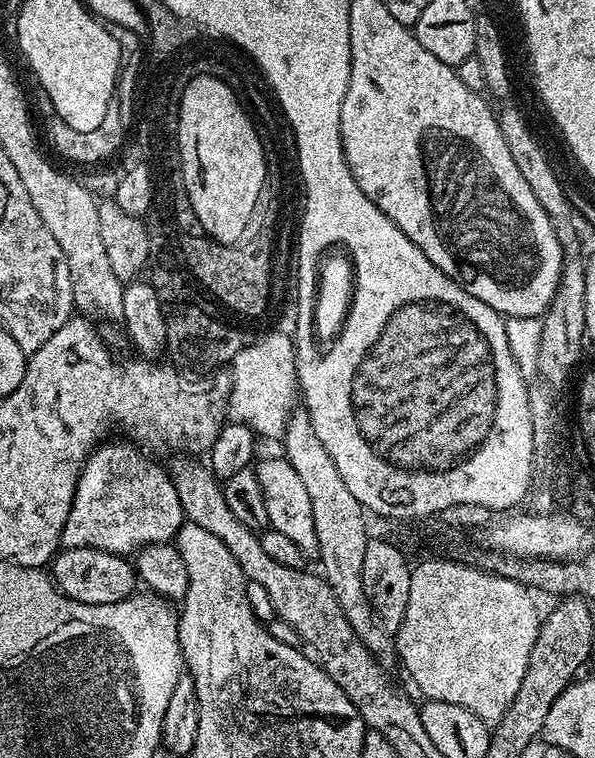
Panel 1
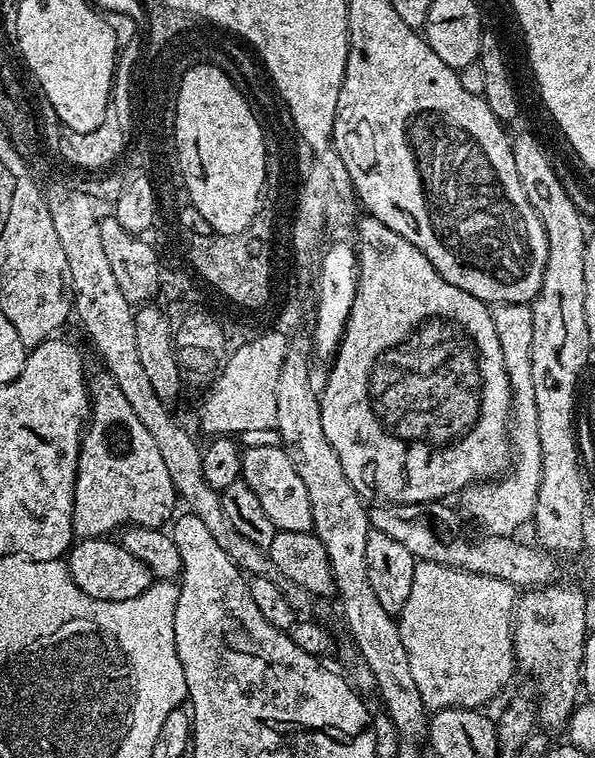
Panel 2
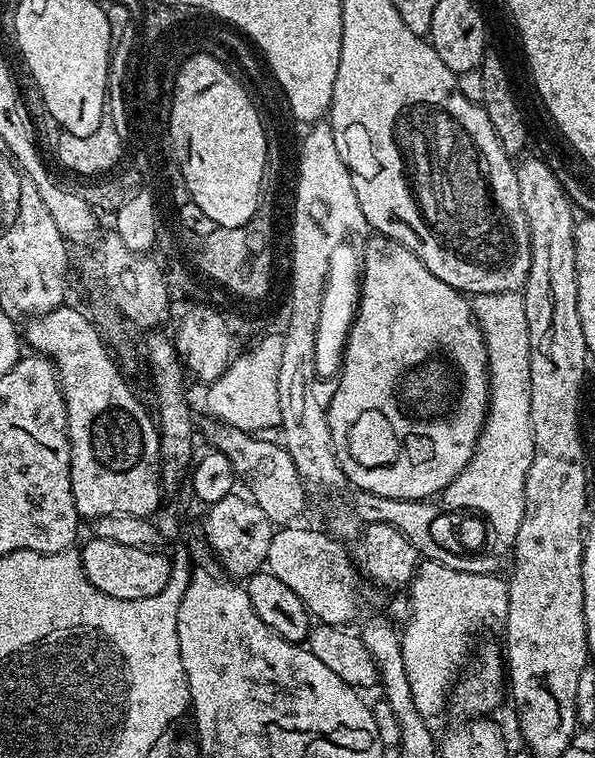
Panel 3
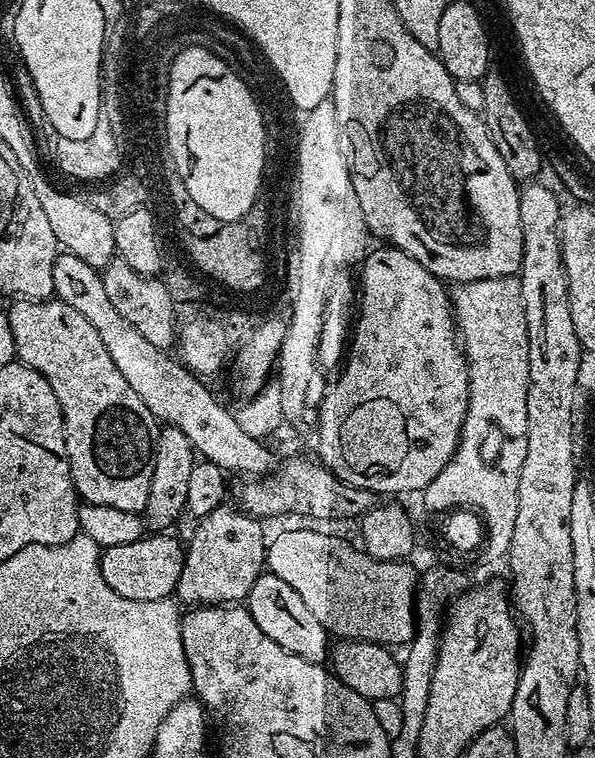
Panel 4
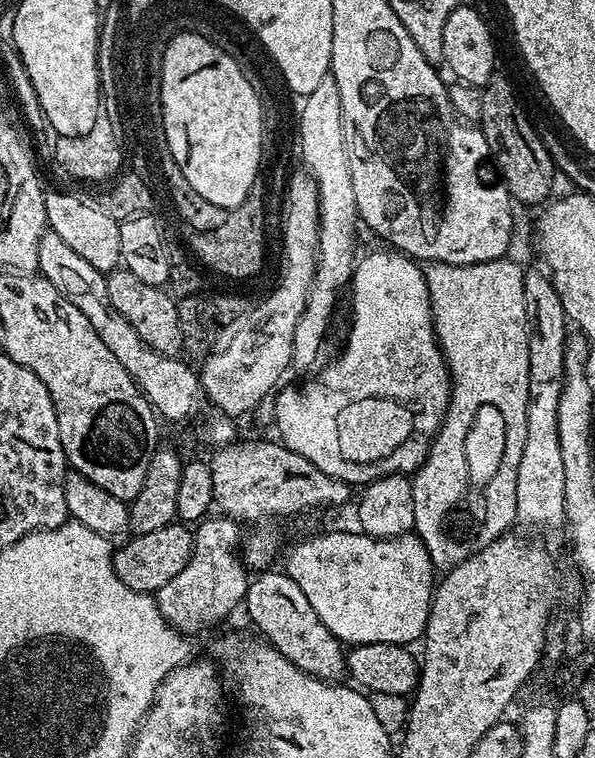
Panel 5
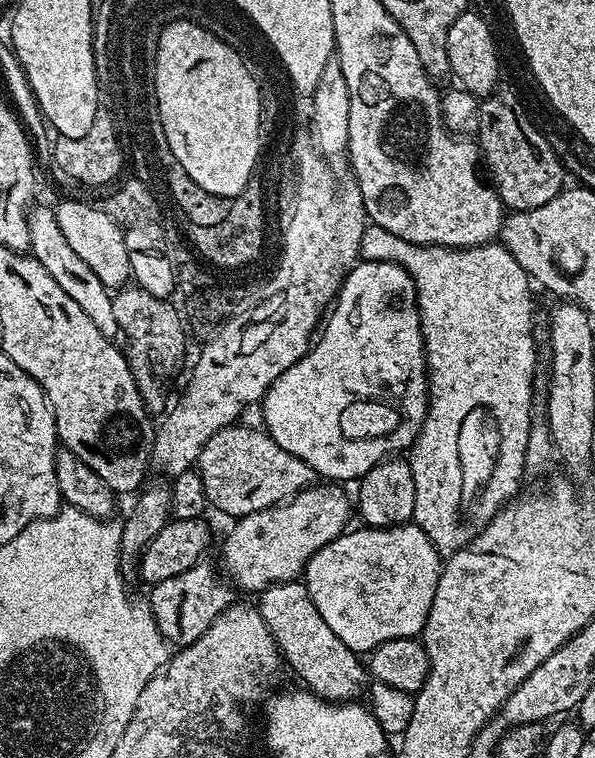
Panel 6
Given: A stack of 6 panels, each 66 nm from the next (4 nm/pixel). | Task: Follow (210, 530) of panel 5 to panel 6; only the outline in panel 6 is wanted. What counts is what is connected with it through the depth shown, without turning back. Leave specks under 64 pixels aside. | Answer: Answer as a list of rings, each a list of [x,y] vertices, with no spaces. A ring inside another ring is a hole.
[[[201,562],[182,574],[174,574],[174,578],[166,578],[166,582],[151,585],[152,617],[158,626],[158,634],[162,634],[164,641],[173,649],[179,650],[198,642],[198,638],[210,630],[214,618],[221,616],[233,603],[229,581],[220,580],[221,573],[217,572],[208,562]]]

